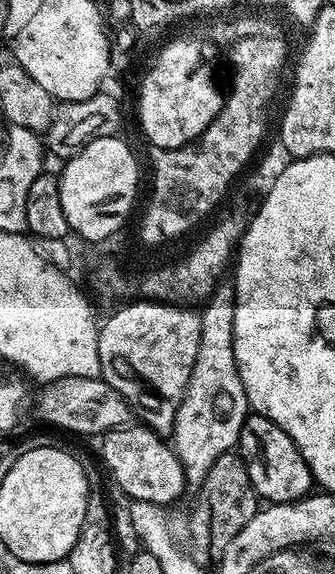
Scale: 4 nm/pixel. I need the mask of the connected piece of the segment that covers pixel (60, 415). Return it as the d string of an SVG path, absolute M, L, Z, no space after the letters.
M100 377L60 378L59 381L44 384L39 390L35 411L41 420L51 425L50 428L99 437L115 428L132 424L132 407Z

